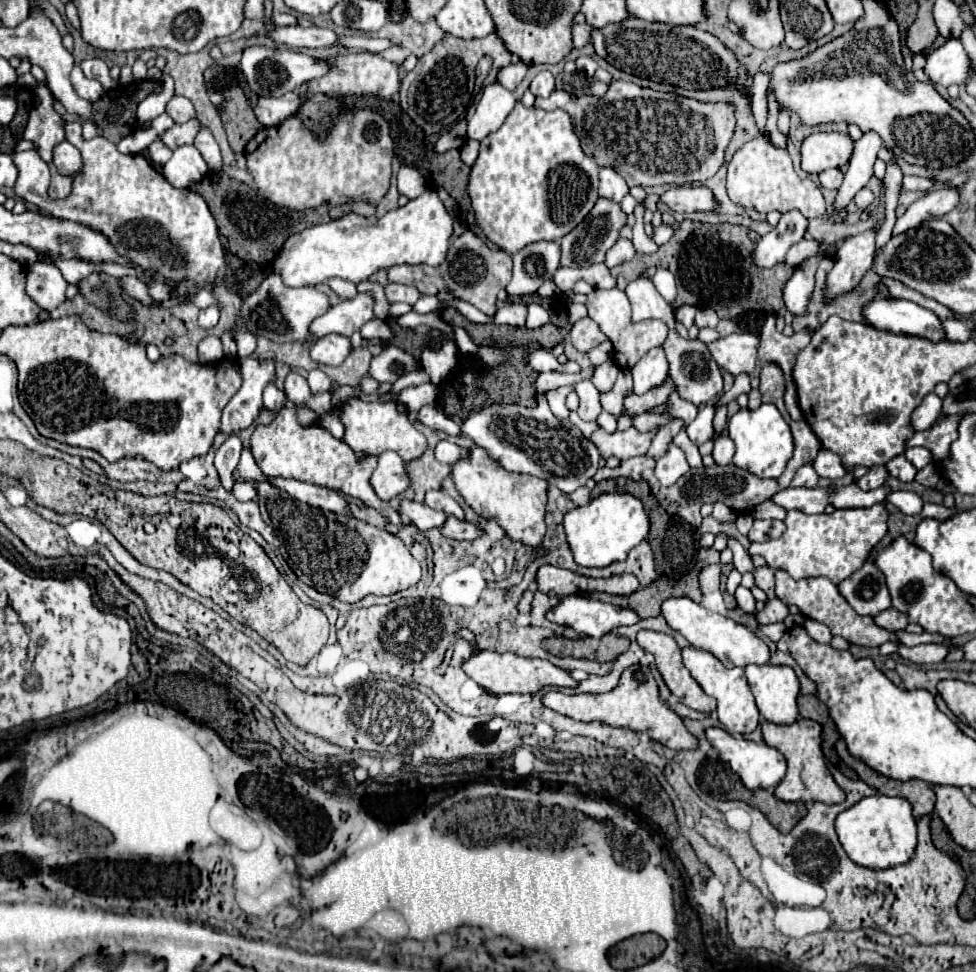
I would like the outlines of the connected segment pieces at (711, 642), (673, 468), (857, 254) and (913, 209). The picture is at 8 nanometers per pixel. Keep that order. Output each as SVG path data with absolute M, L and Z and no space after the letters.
M669 598L663 602L661 606L661 614L667 620L667 624L677 630L681 636L685 636L685 640L705 652L711 652L715 658L719 658L723 662L723 666L727 668L735 668L735 666L749 666L749 664L769 664L771 652L767 648L767 644L755 636L749 628L745 628L743 624L737 624L731 618L725 618L721 614L715 614L707 608L703 608L701 604L689 600L689 598Z
M675 444L669 446L669 452L665 456L661 456L657 460L657 468L655 468L655 476L659 478L659 482L663 486L671 486L675 484L683 474L689 472L689 464L685 460L685 454L681 448L677 448Z
M867 230L845 240L835 256L835 266L827 274L825 300L831 302L859 286L865 272L873 266L875 230Z
M955 186L945 190L931 190L923 194L919 200L915 200L901 218L897 218L893 234L903 234L929 218L943 216L951 212L957 206L957 202L959 202L959 188Z

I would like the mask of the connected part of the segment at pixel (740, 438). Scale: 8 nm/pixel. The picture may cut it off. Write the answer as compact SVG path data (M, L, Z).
M761 404L757 410L739 410L727 424L729 438L735 442L733 464L749 470L757 478L779 478L793 454L793 436L775 404Z

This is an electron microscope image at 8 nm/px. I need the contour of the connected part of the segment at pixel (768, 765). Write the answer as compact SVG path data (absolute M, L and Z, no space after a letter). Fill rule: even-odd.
M709 728L707 740L721 754L721 760L729 762L733 772L739 774L739 778L743 780L743 784L749 790L759 790L759 788L773 790L781 782L781 778L785 778L785 770L787 770L785 756L779 750L767 746L765 742L757 744L757 742L751 742L751 740L745 740L745 738L735 738L729 732L725 732L723 728Z

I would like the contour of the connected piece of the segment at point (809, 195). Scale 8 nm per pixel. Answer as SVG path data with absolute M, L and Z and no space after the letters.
M757 136L755 140L747 142L741 150L735 152L729 164L727 192L735 204L763 214L771 210L799 210L805 218L825 216L825 200L819 186L809 178L799 178L793 170L793 162L787 150L773 146L767 136Z

